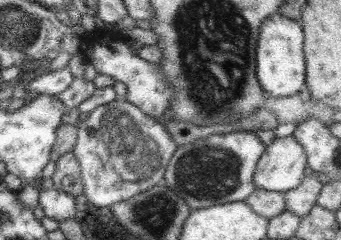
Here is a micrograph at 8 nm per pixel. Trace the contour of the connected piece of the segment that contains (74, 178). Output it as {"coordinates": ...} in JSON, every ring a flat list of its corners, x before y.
{"coordinates":[[72,152,55,158,56,169,52,173,52,181,57,191,70,196,83,194,81,168]]}

